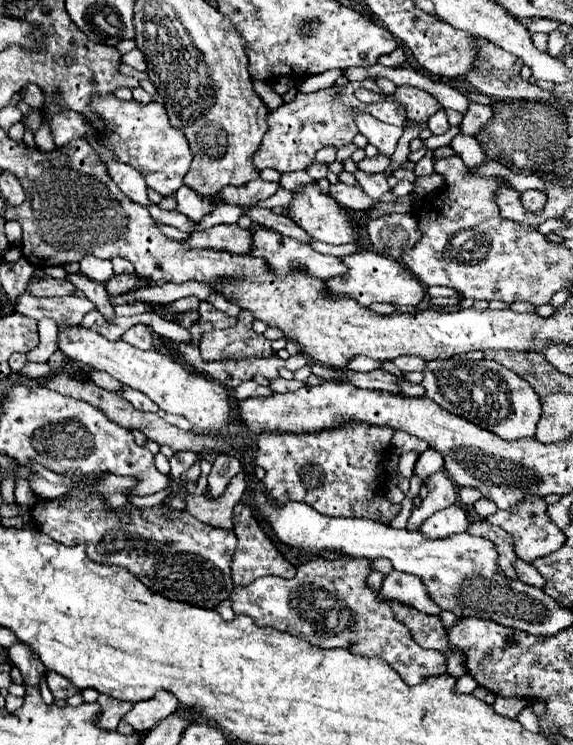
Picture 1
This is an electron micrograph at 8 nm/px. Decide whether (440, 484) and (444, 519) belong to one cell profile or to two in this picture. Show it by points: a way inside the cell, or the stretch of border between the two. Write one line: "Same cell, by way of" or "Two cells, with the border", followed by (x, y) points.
Two cells, with the border (419, 531), (421, 524), (428, 520), (429, 516), (458, 503)

